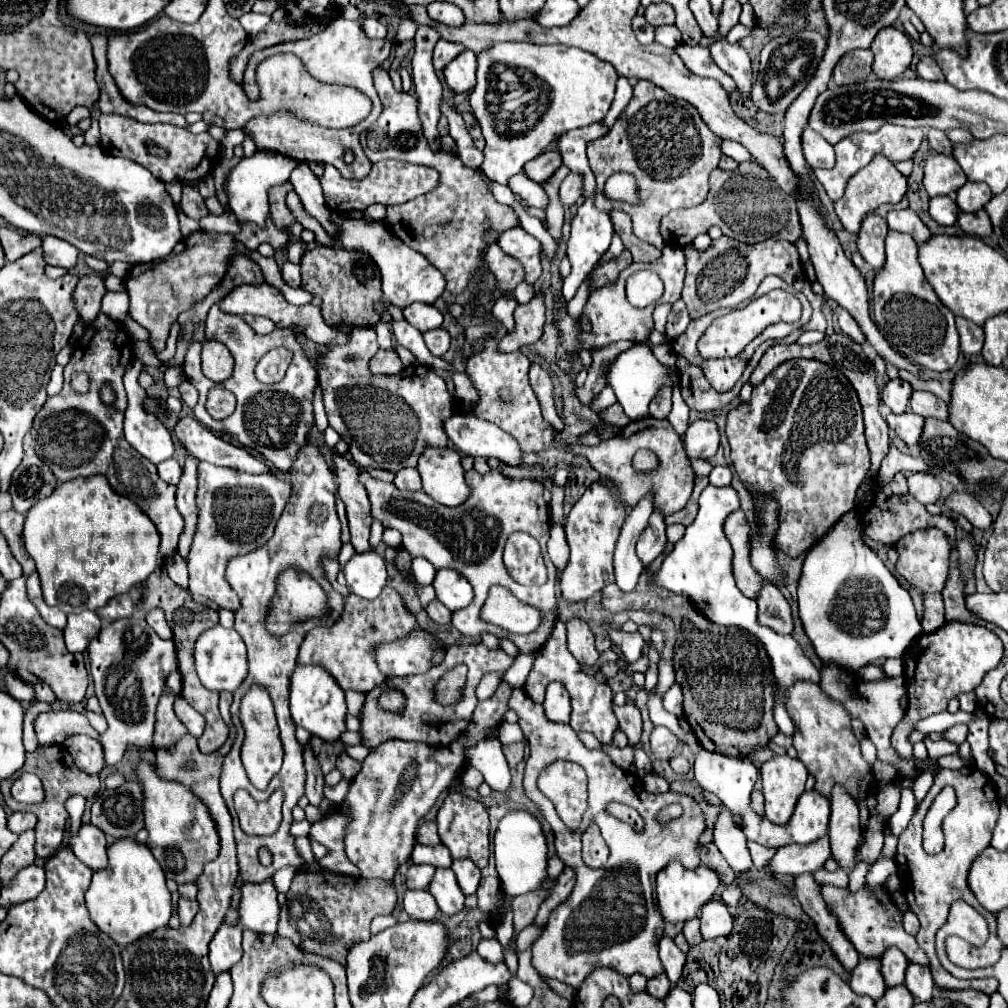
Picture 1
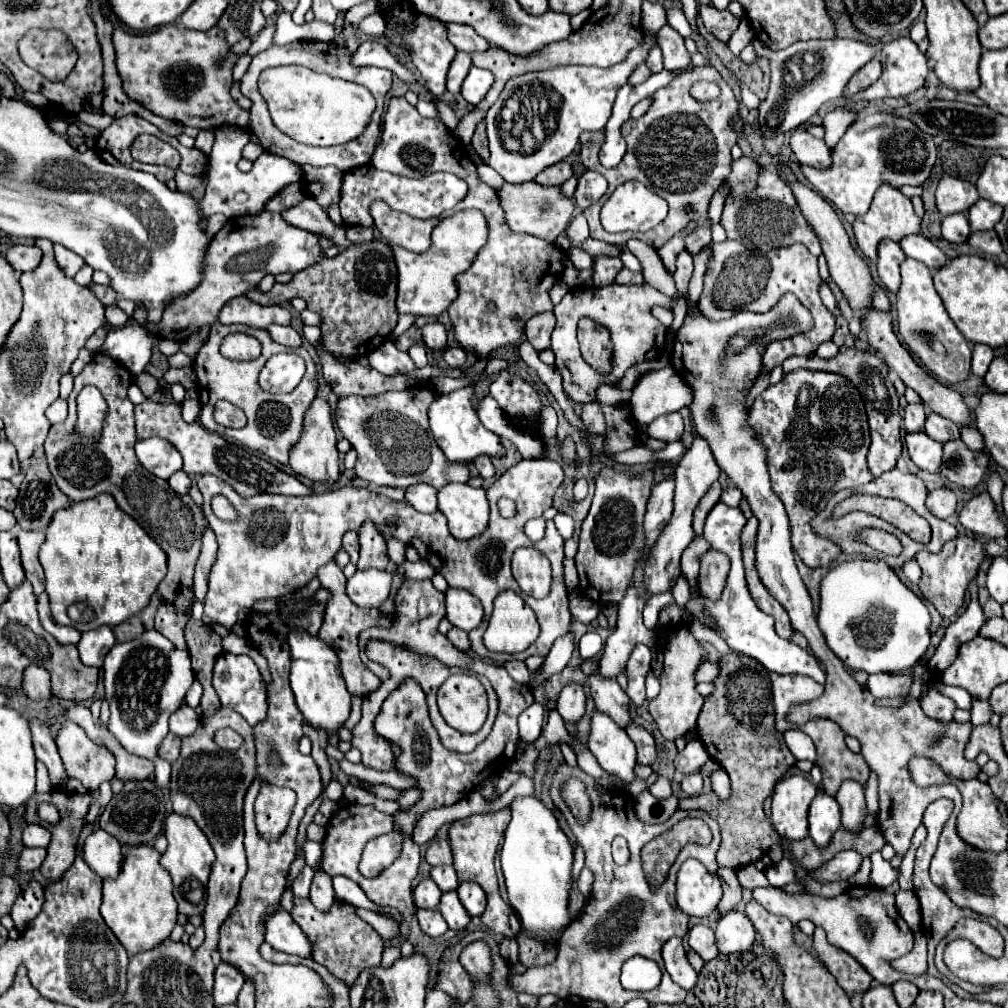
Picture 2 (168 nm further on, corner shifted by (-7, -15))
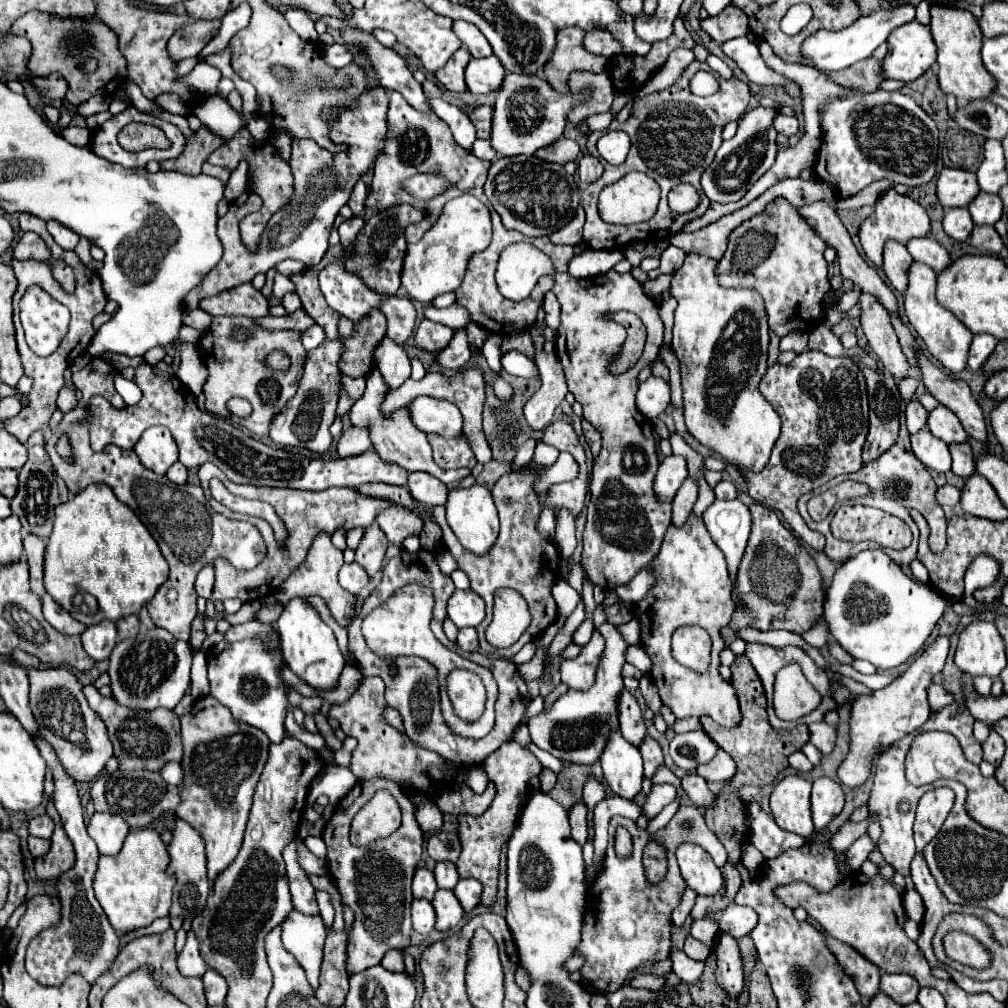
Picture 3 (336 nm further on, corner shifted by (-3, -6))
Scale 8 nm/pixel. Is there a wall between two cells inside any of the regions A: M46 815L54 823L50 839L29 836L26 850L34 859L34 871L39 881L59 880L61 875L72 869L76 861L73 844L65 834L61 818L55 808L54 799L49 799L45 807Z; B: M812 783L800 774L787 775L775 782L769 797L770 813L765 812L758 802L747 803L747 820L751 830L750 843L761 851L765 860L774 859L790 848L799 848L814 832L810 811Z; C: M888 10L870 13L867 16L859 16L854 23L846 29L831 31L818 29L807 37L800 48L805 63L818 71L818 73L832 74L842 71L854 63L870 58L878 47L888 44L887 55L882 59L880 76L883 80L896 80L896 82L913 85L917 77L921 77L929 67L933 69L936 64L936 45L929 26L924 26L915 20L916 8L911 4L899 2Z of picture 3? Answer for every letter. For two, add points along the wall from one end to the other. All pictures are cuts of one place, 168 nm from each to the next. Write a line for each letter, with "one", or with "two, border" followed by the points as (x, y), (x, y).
A: two, border (50, 839), (49, 848), (35, 858)
B: two, border (770, 813), (778, 826), (805, 838)
C: two, border (914, 20), (896, 26), (886, 37), (886, 41)

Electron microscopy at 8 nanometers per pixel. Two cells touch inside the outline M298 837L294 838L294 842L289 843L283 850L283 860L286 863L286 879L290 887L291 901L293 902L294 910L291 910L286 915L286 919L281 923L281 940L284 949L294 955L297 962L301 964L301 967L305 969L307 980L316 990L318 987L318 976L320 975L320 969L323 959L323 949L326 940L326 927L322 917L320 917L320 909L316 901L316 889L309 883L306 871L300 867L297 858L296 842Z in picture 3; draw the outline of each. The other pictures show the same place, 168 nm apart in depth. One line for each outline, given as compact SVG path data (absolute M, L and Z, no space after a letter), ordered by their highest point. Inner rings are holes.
M298 837L294 838L294 842L289 843L288 846L283 850L283 860L286 863L286 879L288 880L288 885L290 887L290 895L291 901L293 902L294 910L300 911L301 914L310 915L310 916L320 916L320 909L318 907L318 903L316 901L316 889L311 886L309 883L306 871L300 867L297 858L297 847L296 842L298 841Z
M291 910L280 926L284 949L294 955L305 969L307 980L316 990L326 940L326 927L322 917L304 915L300 911Z

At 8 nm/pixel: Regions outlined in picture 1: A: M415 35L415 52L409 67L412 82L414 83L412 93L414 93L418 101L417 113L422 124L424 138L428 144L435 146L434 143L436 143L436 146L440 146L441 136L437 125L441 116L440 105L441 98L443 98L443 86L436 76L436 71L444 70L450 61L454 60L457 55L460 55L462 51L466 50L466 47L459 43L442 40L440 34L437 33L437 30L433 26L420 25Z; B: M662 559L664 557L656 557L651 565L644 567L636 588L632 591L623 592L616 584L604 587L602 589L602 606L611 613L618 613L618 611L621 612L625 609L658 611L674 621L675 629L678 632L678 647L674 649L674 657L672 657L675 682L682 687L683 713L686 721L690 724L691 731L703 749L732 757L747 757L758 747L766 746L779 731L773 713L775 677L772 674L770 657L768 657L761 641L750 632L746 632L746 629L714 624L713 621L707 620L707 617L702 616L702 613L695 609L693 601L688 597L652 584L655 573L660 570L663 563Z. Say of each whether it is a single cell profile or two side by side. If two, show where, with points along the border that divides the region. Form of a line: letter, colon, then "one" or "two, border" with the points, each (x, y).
A: two, border (440, 38), (432, 50), (432, 66), (435, 71)
B: one

